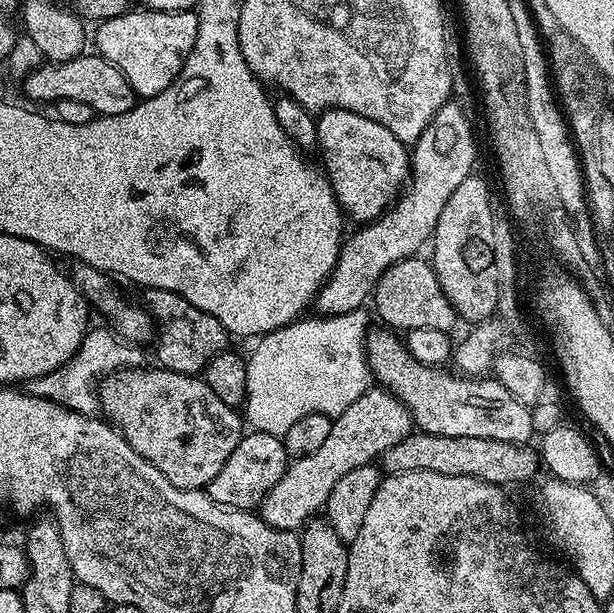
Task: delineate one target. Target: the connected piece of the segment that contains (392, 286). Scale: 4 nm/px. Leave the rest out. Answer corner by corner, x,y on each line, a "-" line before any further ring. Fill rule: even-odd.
415,256
399,260
383,272
374,293
376,312
380,315
379,323
404,334
422,328
451,333
452,327
458,324
457,314
443,293
431,263
421,258

